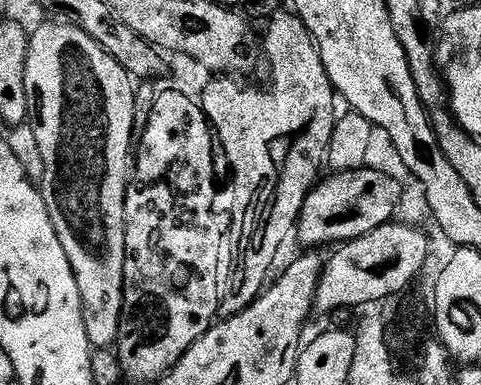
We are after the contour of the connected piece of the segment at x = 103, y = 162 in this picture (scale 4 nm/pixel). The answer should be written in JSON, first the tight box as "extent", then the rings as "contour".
{"extent":[24,22,136,349],"contour":[[[46,22],[38,29],[30,32],[30,45],[28,46],[28,62],[24,70],[24,86],[28,90],[28,121],[35,131],[37,145],[44,158],[44,178],[40,185],[40,191],[48,214],[52,218],[52,226],[56,230],[56,238],[60,238],[60,246],[64,246],[64,254],[68,254],[68,262],[72,266],[72,274],[76,274],[76,286],[80,286],[80,298],[82,299],[82,313],[84,314],[84,330],[88,334],[91,345],[95,349],[110,348],[118,339],[120,330],[120,318],[124,306],[124,258],[126,257],[126,186],[132,175],[132,141],[136,136],[134,122],[134,93],[135,81],[129,72],[116,62],[104,49],[77,24],[65,22]]]}

